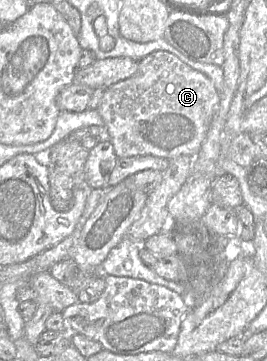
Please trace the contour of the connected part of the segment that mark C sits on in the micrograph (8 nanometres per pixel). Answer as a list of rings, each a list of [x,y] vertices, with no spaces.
[[[154,51],[138,62],[138,70],[134,75],[105,90],[97,111],[118,158],[153,155],[172,159],[180,155],[198,155],[219,103],[220,93],[205,74],[167,51]]]

